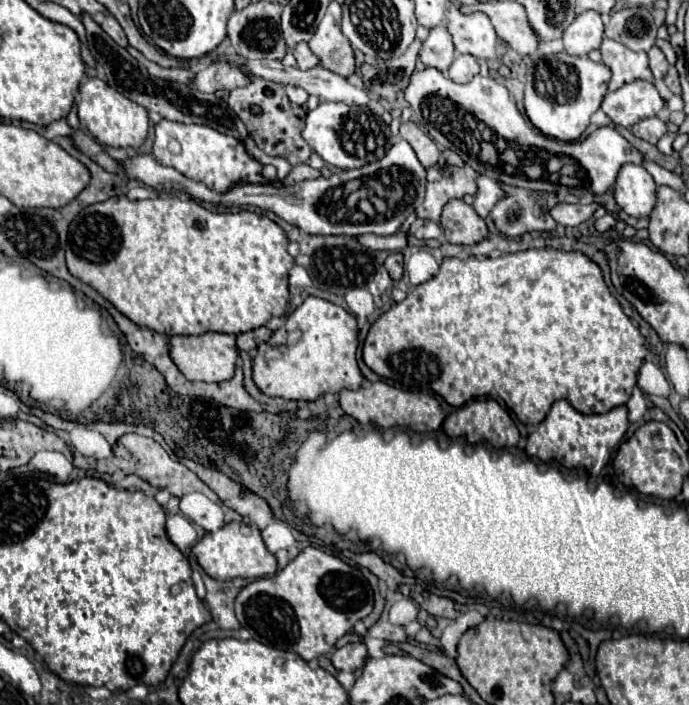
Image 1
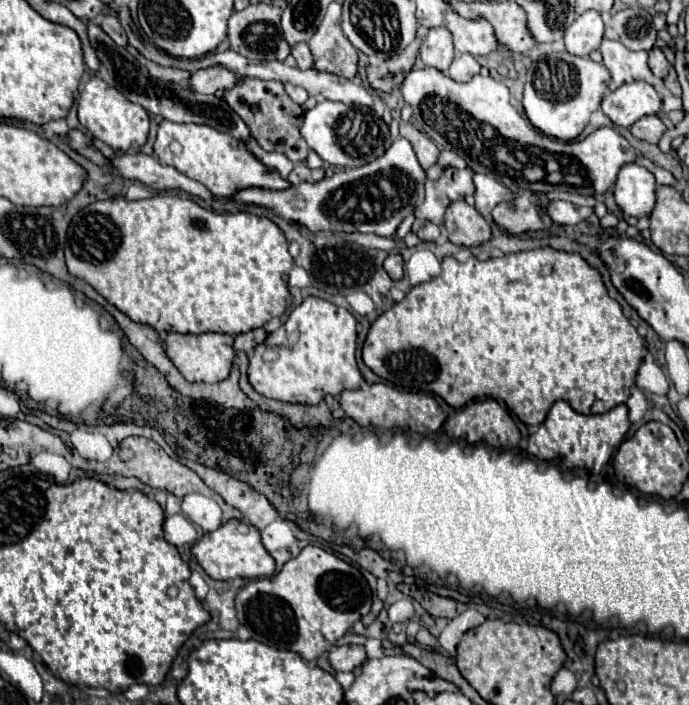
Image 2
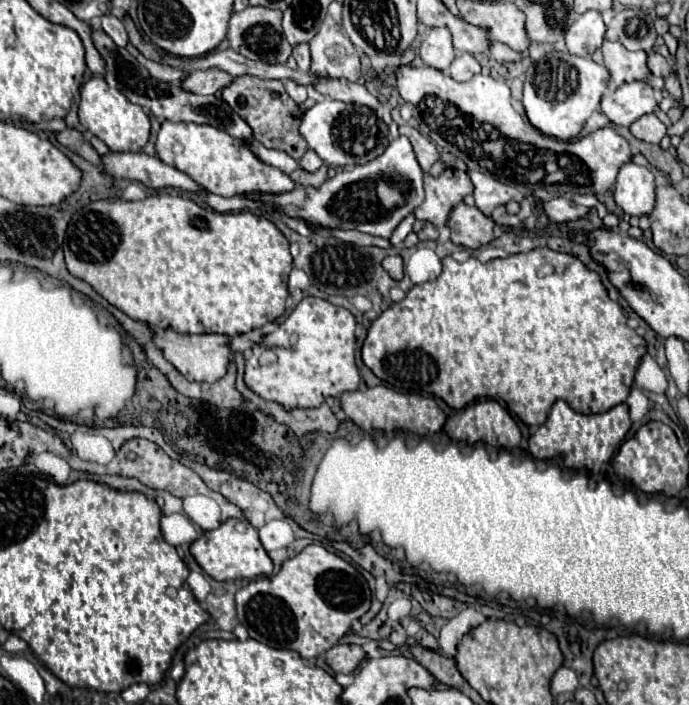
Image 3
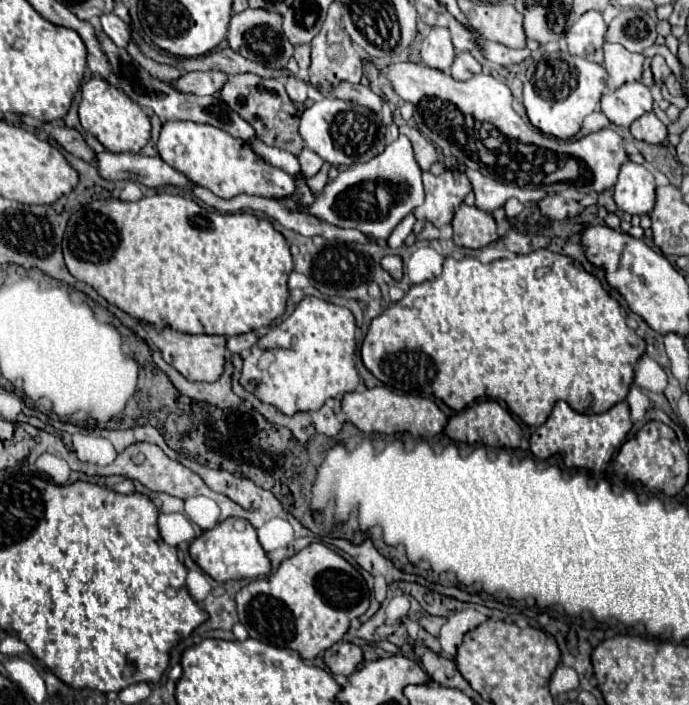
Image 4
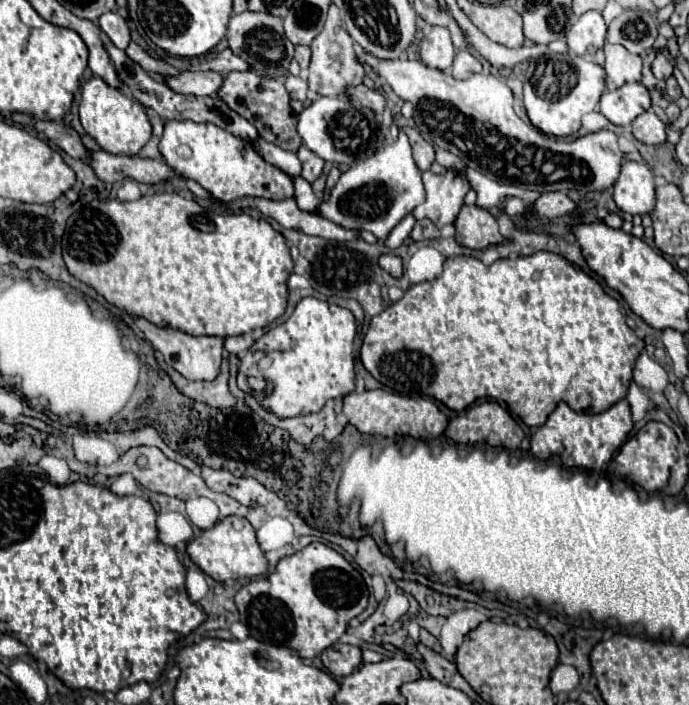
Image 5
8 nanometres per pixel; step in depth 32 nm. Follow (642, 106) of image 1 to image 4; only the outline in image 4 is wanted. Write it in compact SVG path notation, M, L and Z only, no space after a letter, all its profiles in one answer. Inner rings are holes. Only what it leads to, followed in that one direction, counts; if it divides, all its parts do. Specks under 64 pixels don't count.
M642 82L622 84L618 90L606 92L602 96L602 112L616 126L630 126L634 120L638 120L644 112L650 112L652 108L652 92Z

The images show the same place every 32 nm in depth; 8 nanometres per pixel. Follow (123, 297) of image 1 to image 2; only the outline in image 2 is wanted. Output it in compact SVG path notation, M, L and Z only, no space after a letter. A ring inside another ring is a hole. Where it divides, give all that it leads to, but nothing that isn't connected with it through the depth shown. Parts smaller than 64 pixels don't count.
M124 196L94 202L80 210L68 228L68 242L66 242L66 264L68 272L84 282L88 282L98 294L102 294L110 304L114 304L120 312L124 312L130 320L138 324L146 324L154 328L156 332L178 332L178 334L204 334L204 332L222 332L222 334L242 334L250 332L254 328L262 328L270 318L282 316L286 310L286 298L288 298L288 272L294 266L292 256L288 254L288 240L284 232L266 216L256 216L246 210L238 212L214 212L206 210L194 200L182 200L180 196L154 196L148 200L136 200L130 202Z

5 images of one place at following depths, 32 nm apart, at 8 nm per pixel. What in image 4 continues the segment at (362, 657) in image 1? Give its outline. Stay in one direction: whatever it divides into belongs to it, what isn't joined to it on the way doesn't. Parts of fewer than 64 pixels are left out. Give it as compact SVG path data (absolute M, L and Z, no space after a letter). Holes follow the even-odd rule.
M338 642L326 650L324 662L332 670L332 674L350 676L362 664L362 648L350 642Z

